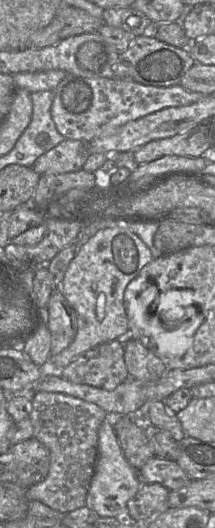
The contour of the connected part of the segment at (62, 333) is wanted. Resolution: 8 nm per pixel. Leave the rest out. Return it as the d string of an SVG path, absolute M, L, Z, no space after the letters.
M56 288L51 293L44 313L51 333L51 355L57 355L70 346L76 337L76 314L61 291Z

